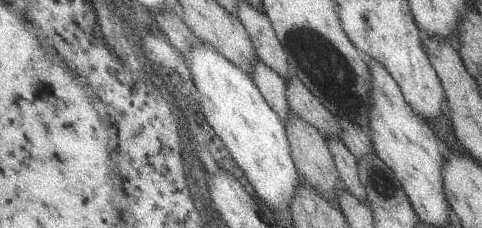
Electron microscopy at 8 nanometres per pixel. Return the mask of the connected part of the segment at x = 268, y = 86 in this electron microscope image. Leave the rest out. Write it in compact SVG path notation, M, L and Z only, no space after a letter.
M259 60L250 66L250 77L257 85L263 98L269 103L269 106L272 106L272 109L280 116L282 122L285 122L288 119L288 112L291 110L287 104L284 78Z

